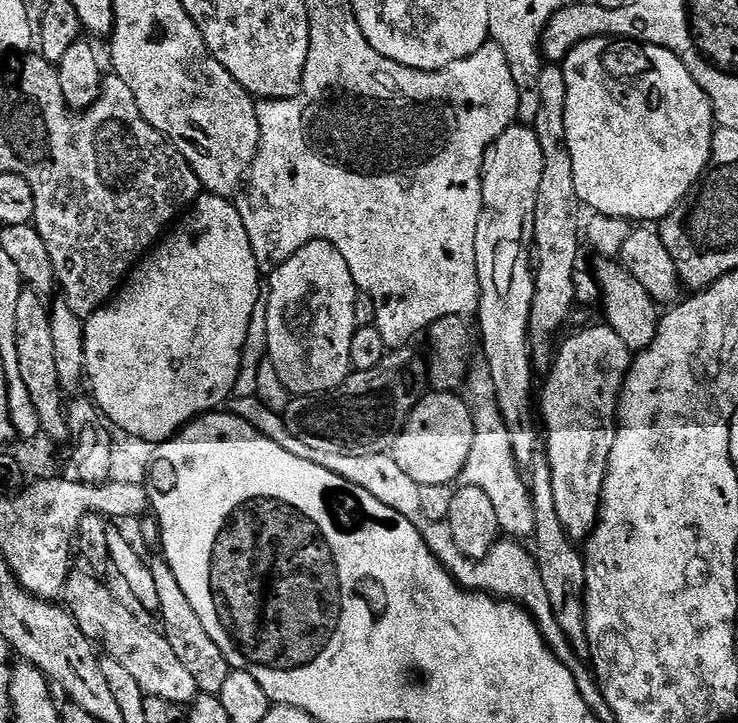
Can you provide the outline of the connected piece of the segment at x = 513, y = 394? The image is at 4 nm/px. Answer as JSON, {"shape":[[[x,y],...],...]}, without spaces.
{"shape":[[[519,122],[506,129],[495,142],[488,148],[488,153],[484,155],[484,173],[482,174],[482,214],[478,218],[478,234],[474,234],[474,250],[476,251],[476,265],[478,266],[478,282],[480,283],[480,328],[478,324],[478,340],[484,343],[484,358],[486,366],[490,370],[490,376],[494,378],[494,388],[496,390],[496,401],[500,406],[500,413],[506,422],[506,430],[510,430],[510,446],[514,446],[514,458],[521,469],[531,469],[534,458],[538,454],[536,448],[536,428],[538,432],[538,420],[534,415],[534,392],[532,396],[532,376],[534,377],[534,365],[532,363],[532,345],[528,334],[528,323],[530,322],[530,310],[534,302],[536,293],[536,277],[534,275],[534,214],[538,206],[538,186],[542,182],[542,142],[538,140],[535,127]]]}

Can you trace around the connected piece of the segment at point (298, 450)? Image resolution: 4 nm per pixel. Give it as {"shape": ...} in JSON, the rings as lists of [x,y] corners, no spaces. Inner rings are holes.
{"shape":[[[256,395],[238,396],[227,401],[227,411],[250,422],[250,426],[254,430],[258,430],[266,438],[278,442],[278,446],[282,446],[282,450],[286,450],[298,458],[306,458],[306,462],[314,462],[318,466],[346,478],[346,482],[354,482],[354,486],[362,486],[362,490],[370,490],[370,494],[374,494],[374,498],[378,498],[378,502],[386,502],[386,506],[390,506],[390,510],[398,510],[398,514],[410,518],[410,522],[414,522],[414,526],[422,534],[426,546],[430,546],[430,550],[436,555],[442,567],[455,578],[461,588],[473,592],[487,592],[497,598],[514,600],[518,604],[523,604],[536,619],[540,633],[544,635],[544,641],[552,649],[553,654],[569,670],[577,667],[575,665],[577,653],[562,630],[562,626],[556,621],[550,597],[546,594],[546,585],[542,582],[542,574],[538,570],[538,562],[527,547],[524,549],[516,540],[500,538],[484,558],[477,561],[469,560],[454,542],[447,520],[426,518],[426,514],[418,506],[420,484],[414,482],[414,478],[410,478],[410,474],[405,474],[402,471],[402,466],[398,466],[398,462],[392,455],[351,456],[334,454],[327,450],[314,450],[311,446],[306,446],[306,442],[294,438],[294,434],[290,434],[290,430],[284,424],[283,415],[270,410]]]}

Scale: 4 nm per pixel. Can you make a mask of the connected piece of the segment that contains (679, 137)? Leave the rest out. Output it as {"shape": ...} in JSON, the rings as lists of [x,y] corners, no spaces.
{"shape":[[[599,36],[576,44],[574,50],[570,50],[564,57],[562,67],[566,74],[566,142],[570,150],[570,162],[574,162],[574,190],[578,190],[581,205],[585,209],[593,208],[592,212],[601,216],[613,216],[615,219],[631,222],[659,222],[669,216],[679,204],[685,203],[686,197],[703,176],[708,160],[712,157],[714,117],[712,104],[702,86],[694,82],[690,70],[686,70],[683,62],[670,50],[652,48],[649,51],[645,45],[627,38]]]}

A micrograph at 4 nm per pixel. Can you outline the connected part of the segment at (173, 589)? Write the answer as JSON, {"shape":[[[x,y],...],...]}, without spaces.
{"shape":[[[156,558],[156,561],[151,561],[150,567],[155,588],[158,589],[158,618],[161,620],[159,623],[162,625],[164,637],[170,642],[174,654],[178,654],[182,666],[190,670],[197,689],[205,696],[219,696],[230,669],[222,650],[218,650],[218,642],[214,642],[210,634],[206,634],[206,626],[202,626],[202,618],[194,614],[194,606],[190,606],[190,598],[182,594],[182,586],[178,586],[178,578],[174,578],[174,570],[170,570],[165,560]]]}

